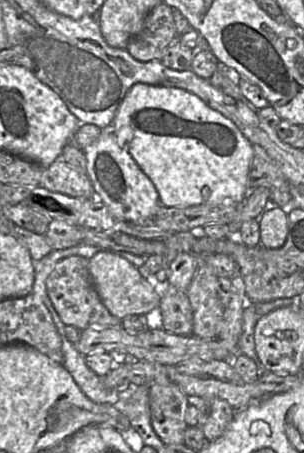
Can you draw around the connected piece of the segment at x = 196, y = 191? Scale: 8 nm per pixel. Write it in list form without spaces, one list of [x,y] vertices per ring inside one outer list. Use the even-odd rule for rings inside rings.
[[[134,84],[113,120],[118,144],[129,151],[155,185],[160,203],[167,207],[240,203],[248,194],[253,145],[236,124],[210,108],[197,95],[176,87]]]

